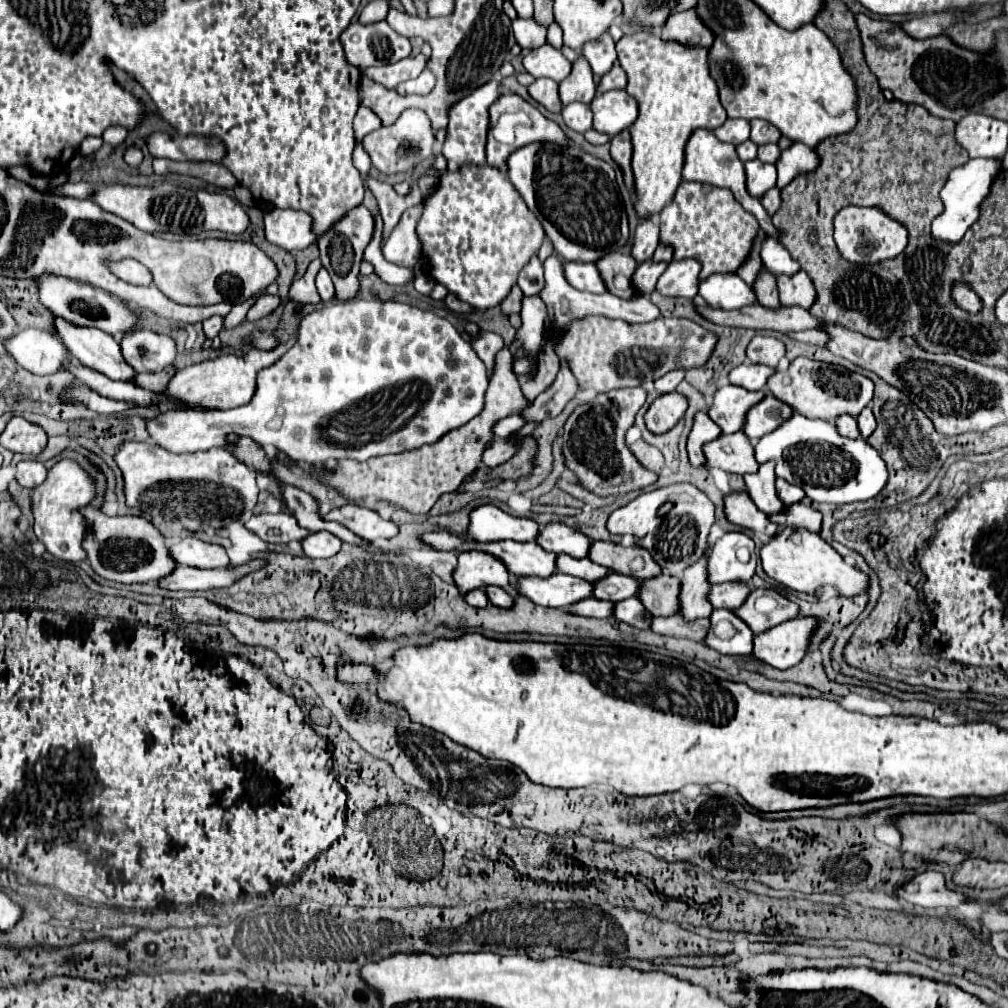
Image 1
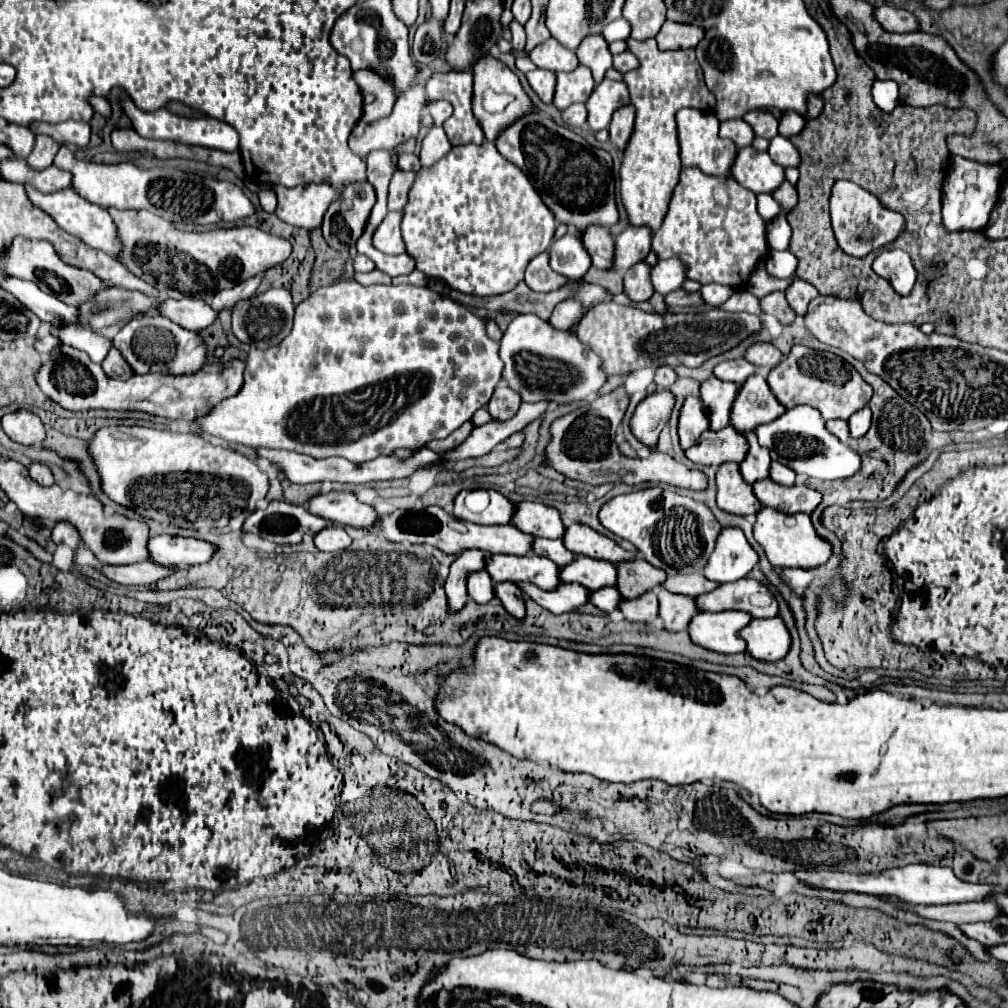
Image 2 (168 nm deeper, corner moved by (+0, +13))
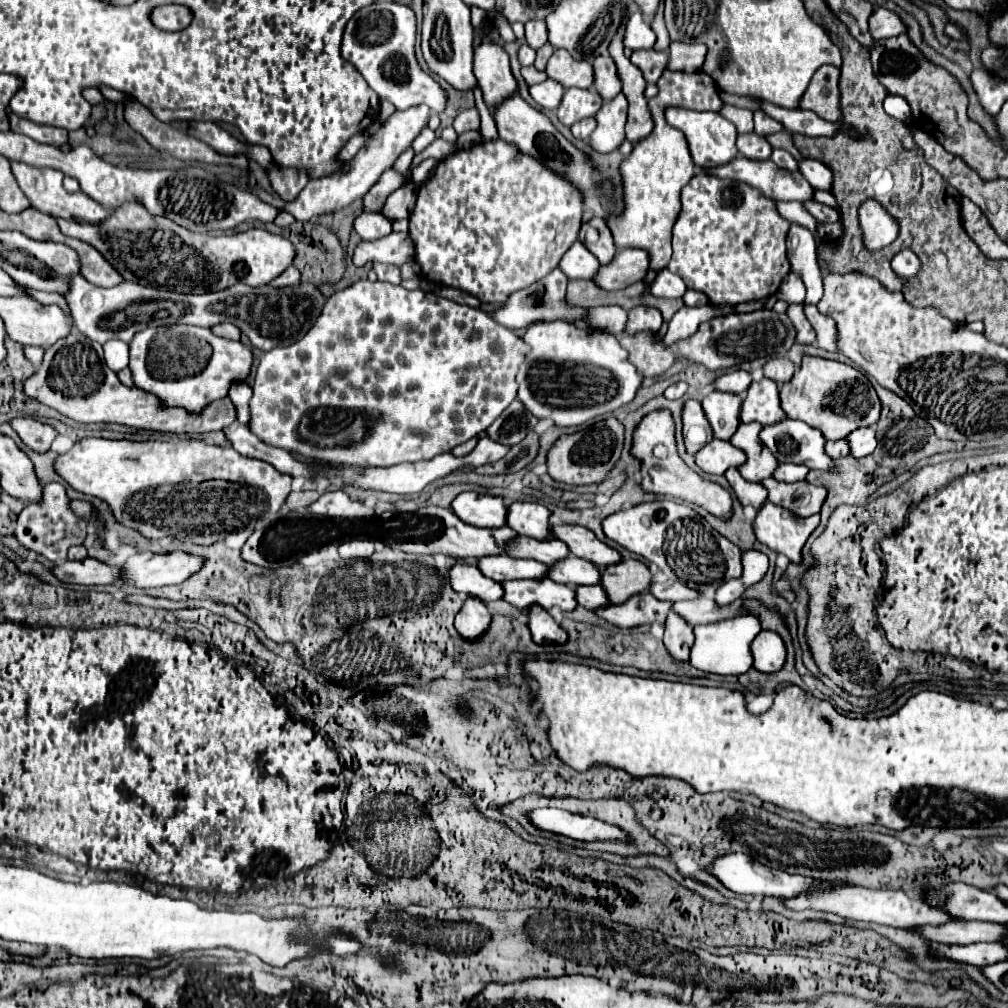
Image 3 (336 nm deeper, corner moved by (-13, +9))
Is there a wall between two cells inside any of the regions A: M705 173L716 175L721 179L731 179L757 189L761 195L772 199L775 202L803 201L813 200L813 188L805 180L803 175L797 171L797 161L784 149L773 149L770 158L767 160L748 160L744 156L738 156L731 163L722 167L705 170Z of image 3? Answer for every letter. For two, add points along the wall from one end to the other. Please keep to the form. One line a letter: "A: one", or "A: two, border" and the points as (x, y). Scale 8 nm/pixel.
A: two, border (769, 159), (771, 158), (779, 166), (796, 171)

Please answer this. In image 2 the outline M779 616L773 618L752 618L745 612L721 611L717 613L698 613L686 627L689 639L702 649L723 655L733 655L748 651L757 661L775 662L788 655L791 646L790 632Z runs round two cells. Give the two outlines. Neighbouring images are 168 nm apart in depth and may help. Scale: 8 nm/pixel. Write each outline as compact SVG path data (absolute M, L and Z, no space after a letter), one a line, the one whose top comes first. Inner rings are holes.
M736 610L703 612L691 617L686 629L693 645L715 653L733 655L746 651L746 643L739 633L751 619L748 613Z
M779 616L765 619L752 618L751 622L741 629L739 637L743 638L743 642L746 643L746 651L751 654L752 658L757 661L775 662L788 655L791 637L783 622Z

